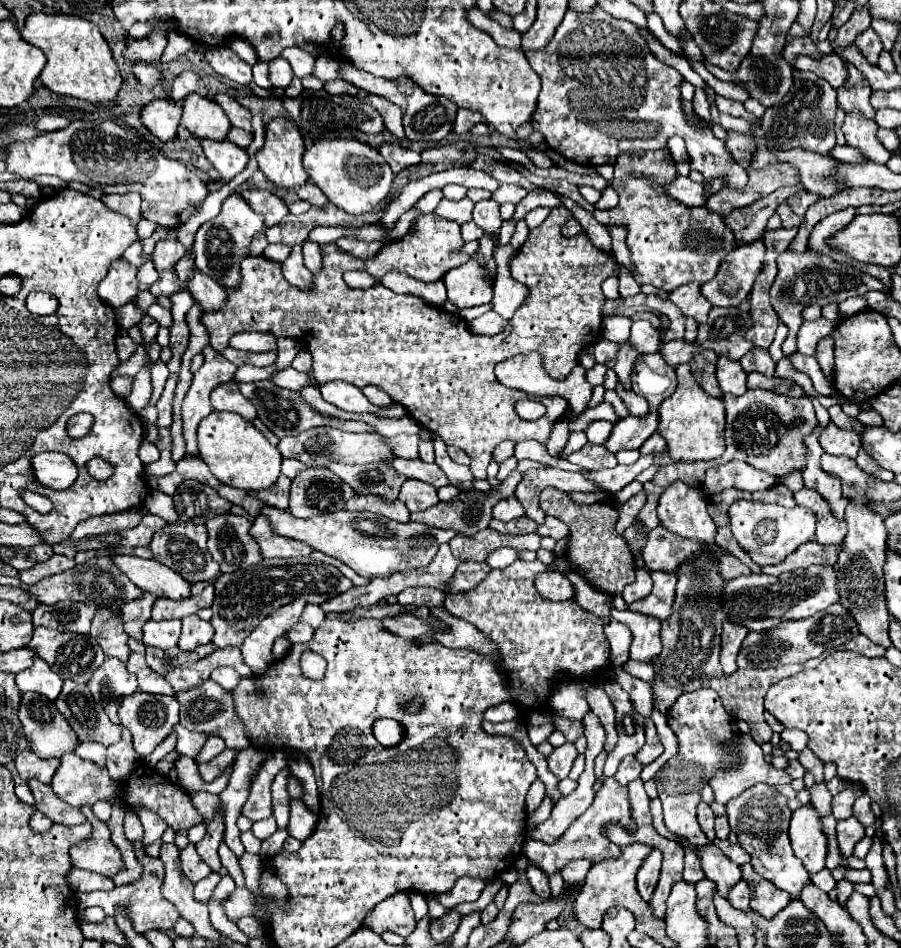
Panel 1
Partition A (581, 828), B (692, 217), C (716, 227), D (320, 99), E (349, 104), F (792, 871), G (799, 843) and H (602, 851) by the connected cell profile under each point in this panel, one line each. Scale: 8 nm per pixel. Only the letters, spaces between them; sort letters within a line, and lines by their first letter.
A H
B C
D E
F
G

